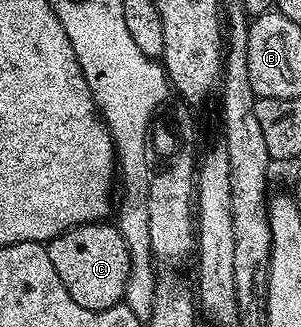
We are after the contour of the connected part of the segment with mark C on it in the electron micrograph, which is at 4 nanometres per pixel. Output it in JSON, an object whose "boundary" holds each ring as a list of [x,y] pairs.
{"boundary":[[[103,220],[74,226],[60,232],[60,236],[45,243],[45,247],[48,260],[52,260],[52,268],[56,268],[56,276],[60,276],[64,288],[68,288],[68,296],[72,296],[80,308],[107,310],[125,299],[130,257],[117,225]]]}

